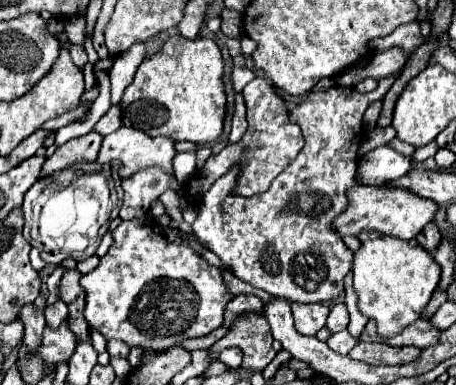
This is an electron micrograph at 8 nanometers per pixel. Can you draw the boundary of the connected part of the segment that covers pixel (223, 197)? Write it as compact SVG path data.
M399 71L385 79L379 79L379 87L371 93L359 93L351 87L339 85L327 91L309 93L309 97L303 103L299 103L289 115L291 121L301 127L305 145L293 159L293 163L273 179L271 187L265 193L255 197L235 197L231 191L239 173L237 167L233 167L227 175L213 183L211 191L205 193L199 205L199 215L193 223L193 231L201 241L209 243L211 251L225 265L231 267L231 273L235 277L271 293L273 297L287 299L293 303L329 303L335 301L339 293L343 293L343 277L351 271L353 251L343 245L341 237L329 225L335 219L335 215L345 211L345 187L357 185L357 149L365 135L361 127L363 113L373 101L383 99L383 93L389 91L397 75Z

